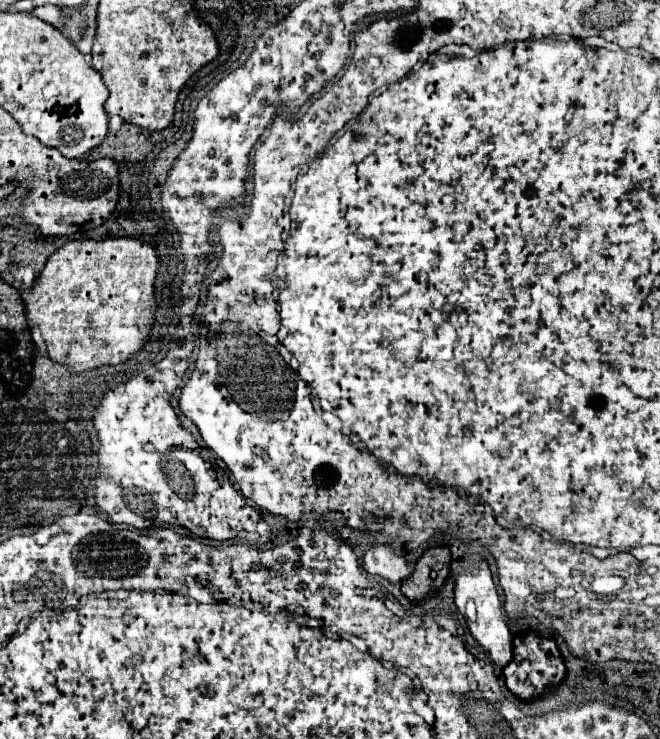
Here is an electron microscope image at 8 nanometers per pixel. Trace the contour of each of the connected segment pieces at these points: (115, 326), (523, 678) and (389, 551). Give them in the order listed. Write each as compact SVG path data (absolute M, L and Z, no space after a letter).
M104 239L104 241L70 241L56 249L34 285L22 293L26 303L28 325L36 325L46 341L52 361L68 365L82 373L100 365L116 365L136 353L148 339L154 321L154 277L158 271L158 255L148 243L136 239Z
M528 629L528 635L514 635L514 659L502 669L506 687L520 699L534 699L564 679L564 659L552 637L540 637Z
M388 543L370 545L364 553L364 569L372 575L380 575L390 583L400 583L410 575L410 567L400 553L396 553Z

